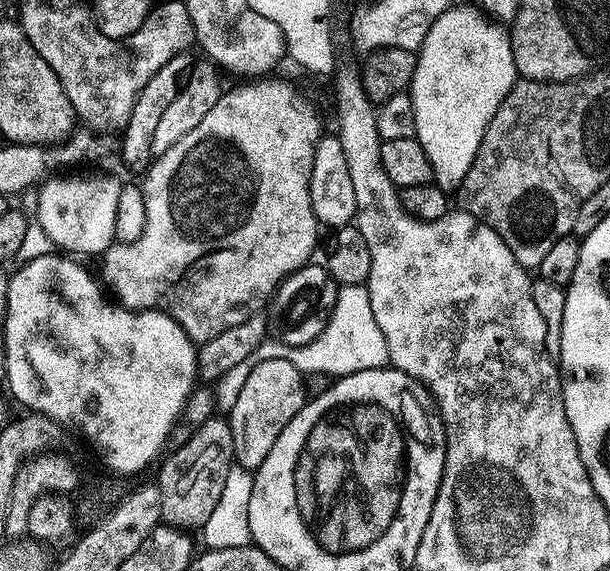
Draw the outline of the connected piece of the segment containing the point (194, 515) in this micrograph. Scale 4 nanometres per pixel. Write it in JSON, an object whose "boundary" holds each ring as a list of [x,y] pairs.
{"boundary":[[[219,417],[199,422],[192,429],[189,440],[175,446],[172,454],[162,459],[157,485],[161,492],[162,521],[168,526],[201,528],[205,520],[209,520],[213,508],[217,508],[217,499],[225,489],[225,476],[229,476],[235,462],[231,423],[226,417]]]}

